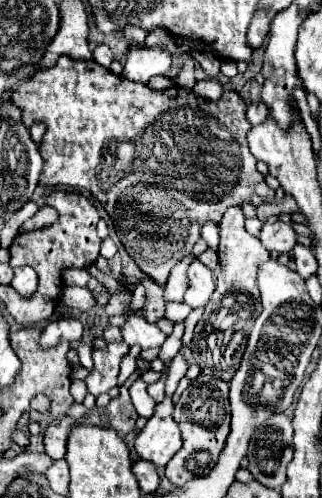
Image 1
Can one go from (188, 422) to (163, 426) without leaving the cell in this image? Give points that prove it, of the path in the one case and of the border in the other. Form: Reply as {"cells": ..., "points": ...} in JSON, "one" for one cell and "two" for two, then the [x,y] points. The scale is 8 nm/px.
{"cells":"two","points":[[165,467],[169,463],[169,460],[182,448],[180,428],[172,417],[174,406]]}

